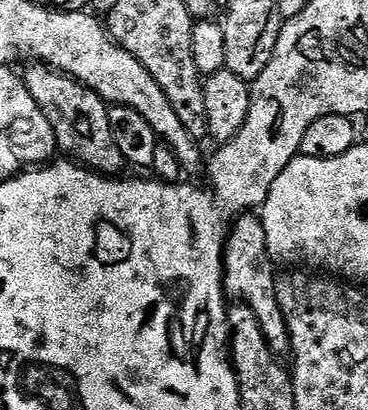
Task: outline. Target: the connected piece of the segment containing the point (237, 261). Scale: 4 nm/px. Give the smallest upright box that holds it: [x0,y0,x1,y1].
[223,214,291,354]

